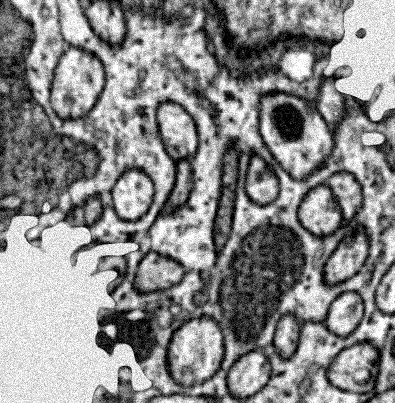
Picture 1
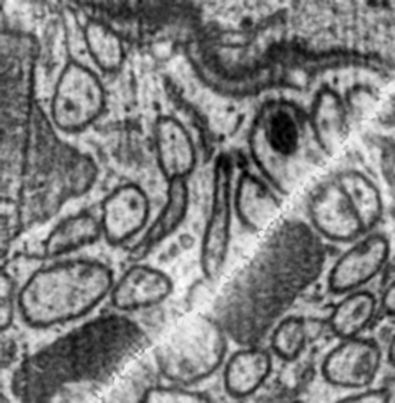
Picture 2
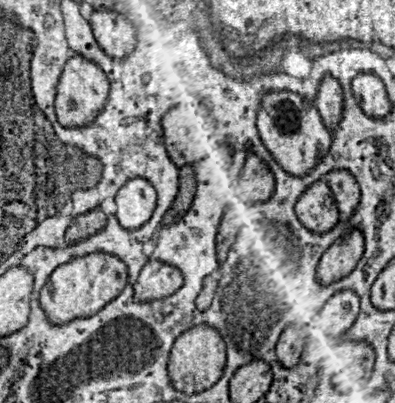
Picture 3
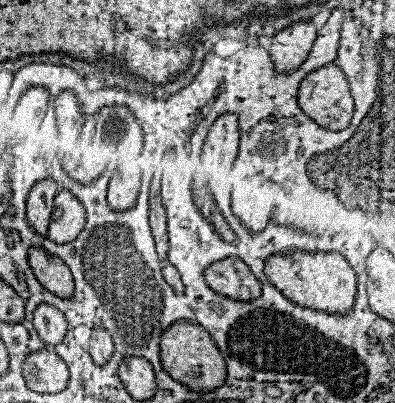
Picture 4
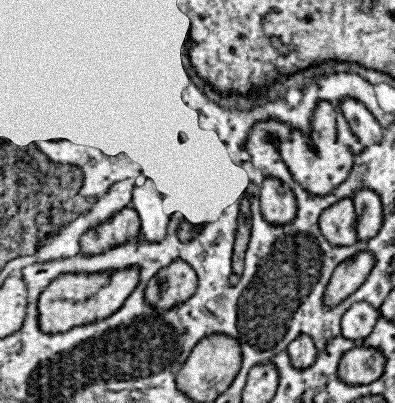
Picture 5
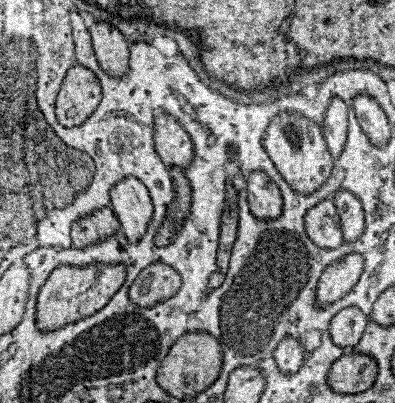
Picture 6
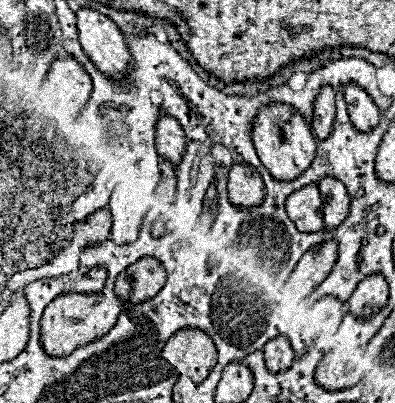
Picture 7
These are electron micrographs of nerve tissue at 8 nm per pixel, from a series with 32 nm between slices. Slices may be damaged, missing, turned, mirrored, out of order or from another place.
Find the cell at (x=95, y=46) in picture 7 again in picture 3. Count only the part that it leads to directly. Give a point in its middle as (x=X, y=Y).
(x=110, y=29)

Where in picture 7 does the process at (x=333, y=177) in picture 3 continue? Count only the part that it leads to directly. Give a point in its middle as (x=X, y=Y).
(x=336, y=203)

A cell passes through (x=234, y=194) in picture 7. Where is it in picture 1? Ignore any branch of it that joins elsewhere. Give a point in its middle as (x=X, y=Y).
(x=262, y=184)

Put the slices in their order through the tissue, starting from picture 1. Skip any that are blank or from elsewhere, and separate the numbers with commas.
1, 3, 2, 4, 6, 5, 7

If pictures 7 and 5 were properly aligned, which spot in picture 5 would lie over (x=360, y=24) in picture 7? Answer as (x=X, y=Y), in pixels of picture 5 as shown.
(x=352, y=43)

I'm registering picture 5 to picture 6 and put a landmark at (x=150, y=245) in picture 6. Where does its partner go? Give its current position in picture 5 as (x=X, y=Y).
(x=169, y=238)

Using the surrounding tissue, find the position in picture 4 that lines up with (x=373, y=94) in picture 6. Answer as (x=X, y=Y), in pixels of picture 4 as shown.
(x=26, y=91)

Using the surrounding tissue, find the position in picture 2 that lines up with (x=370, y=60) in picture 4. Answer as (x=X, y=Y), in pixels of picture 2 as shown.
(x=41, y=63)

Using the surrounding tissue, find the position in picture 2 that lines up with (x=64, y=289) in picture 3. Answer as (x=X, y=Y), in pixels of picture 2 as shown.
(x=47, y=290)

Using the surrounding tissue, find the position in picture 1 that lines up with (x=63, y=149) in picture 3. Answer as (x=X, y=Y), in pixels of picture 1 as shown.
(x=60, y=143)

